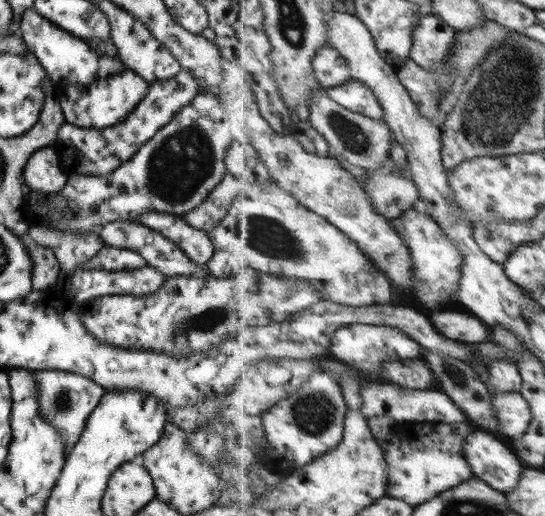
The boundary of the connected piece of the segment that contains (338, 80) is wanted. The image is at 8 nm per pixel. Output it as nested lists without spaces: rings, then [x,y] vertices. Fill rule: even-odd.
[[[330,44],[318,51],[317,56],[314,57],[313,68],[318,82],[326,90],[353,80],[346,57],[342,57],[338,49]]]

